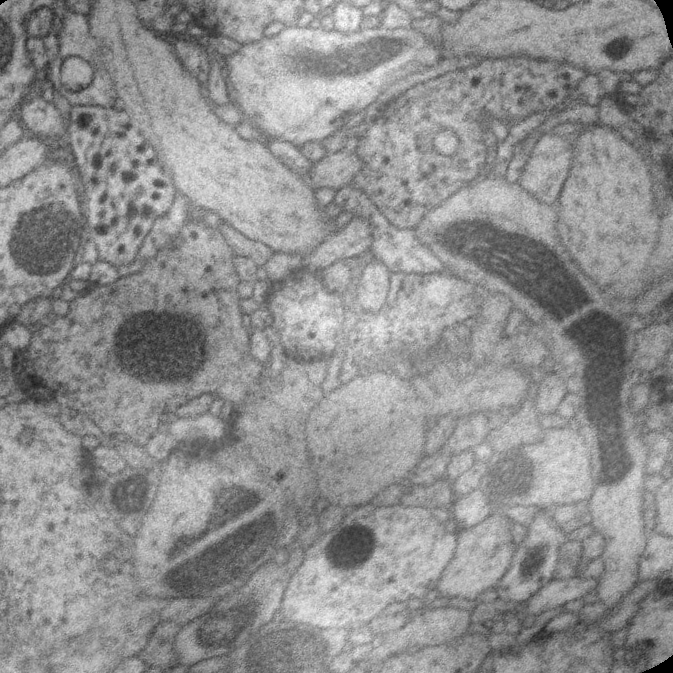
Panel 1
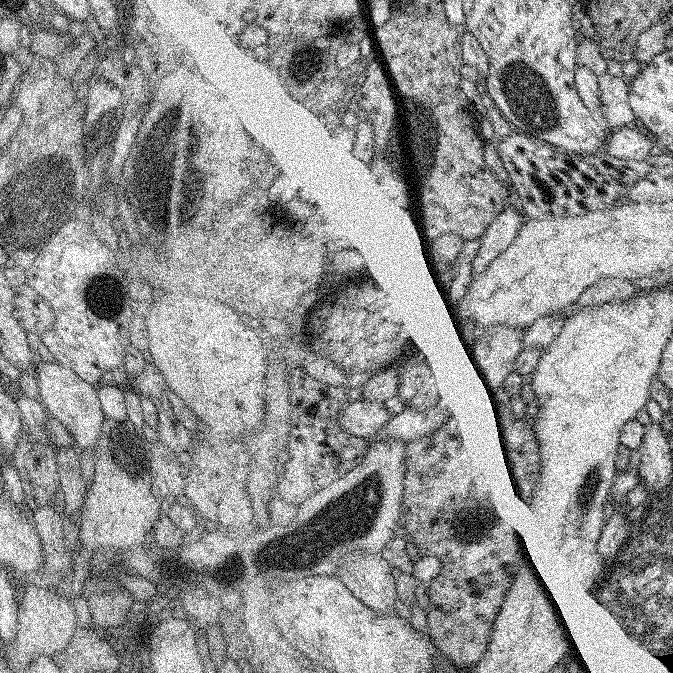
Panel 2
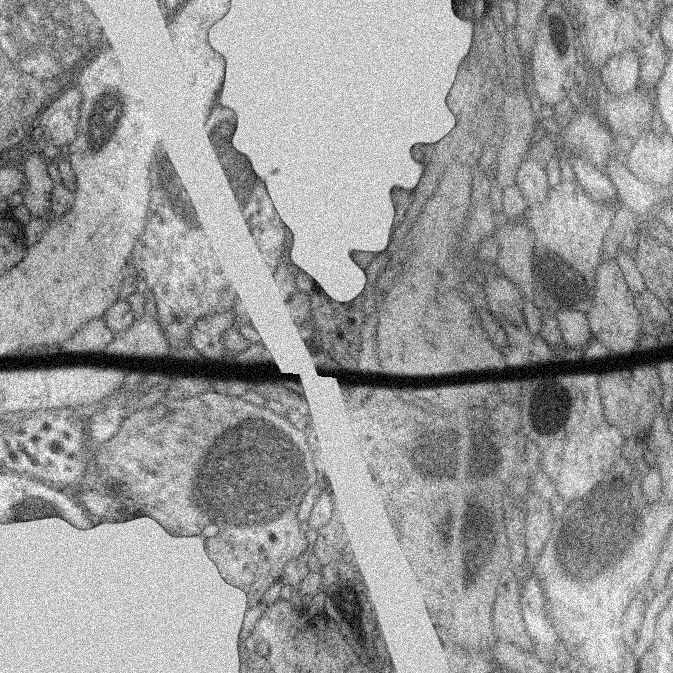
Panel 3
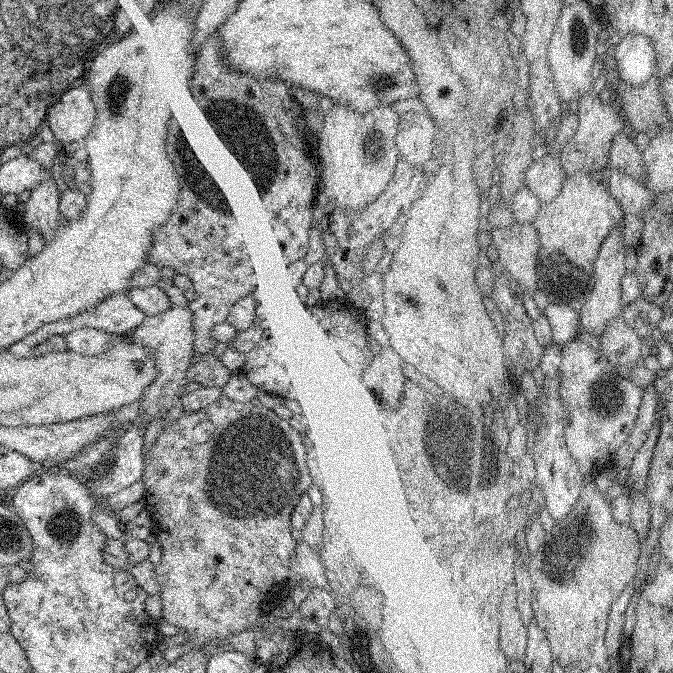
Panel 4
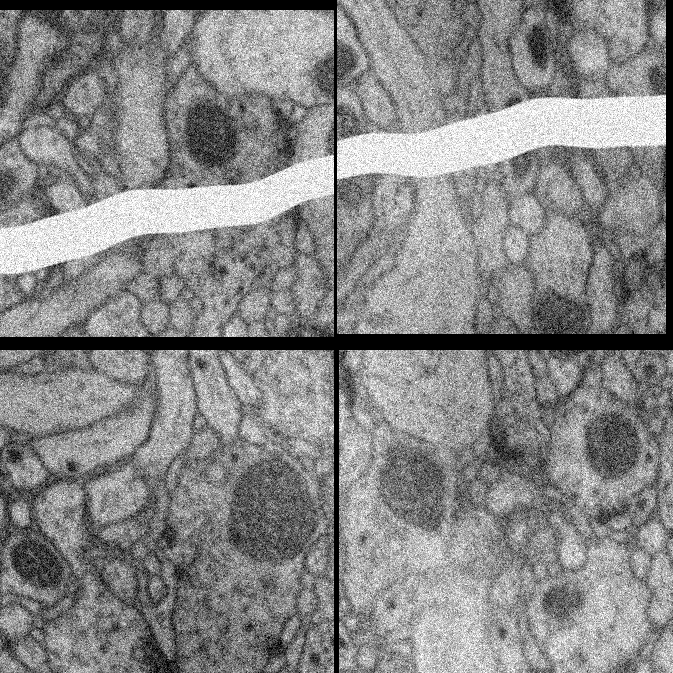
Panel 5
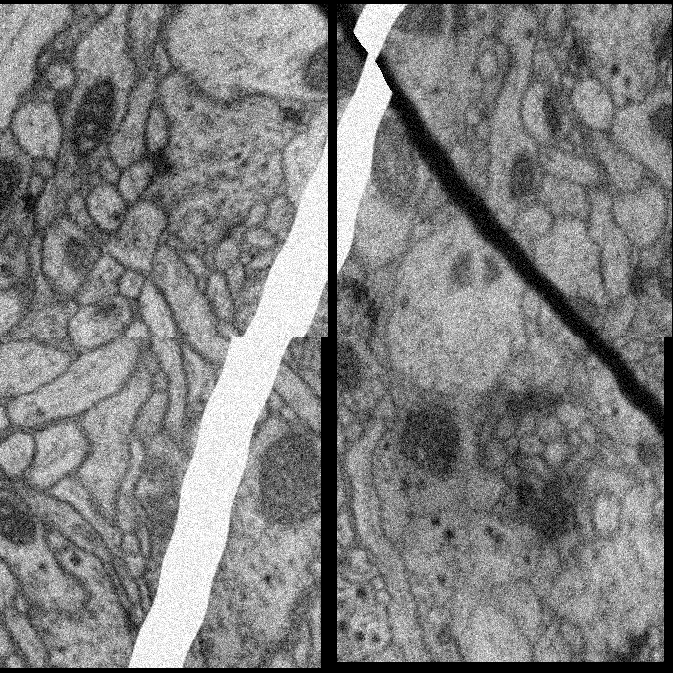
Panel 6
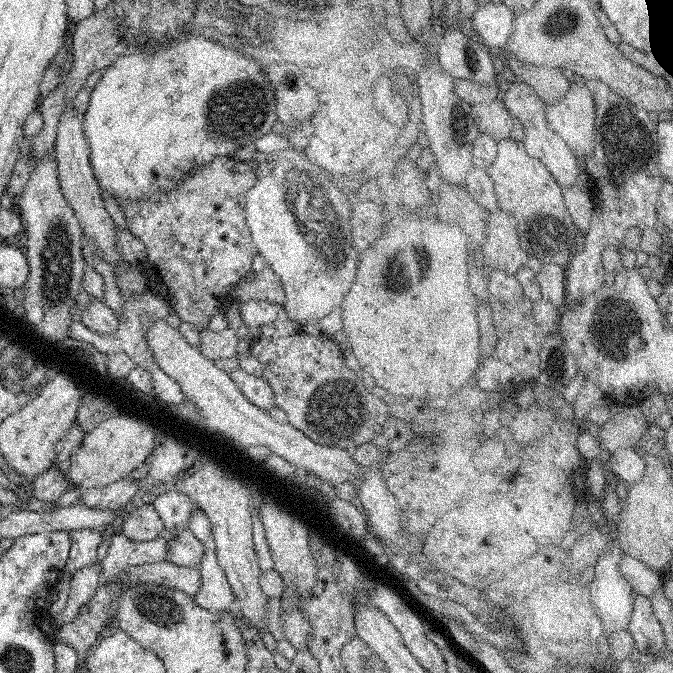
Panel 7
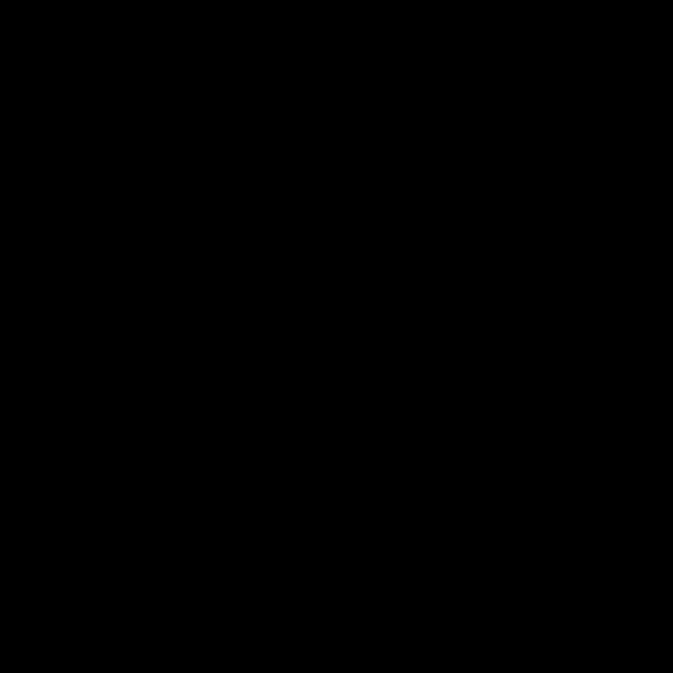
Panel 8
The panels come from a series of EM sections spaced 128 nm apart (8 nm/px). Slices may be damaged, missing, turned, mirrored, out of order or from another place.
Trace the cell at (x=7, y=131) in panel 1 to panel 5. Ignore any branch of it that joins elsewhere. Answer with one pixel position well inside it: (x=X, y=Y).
(x=29, y=564)

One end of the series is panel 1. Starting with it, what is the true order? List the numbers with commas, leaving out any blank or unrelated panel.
1, 2, 3, 4, 5, 6, 7

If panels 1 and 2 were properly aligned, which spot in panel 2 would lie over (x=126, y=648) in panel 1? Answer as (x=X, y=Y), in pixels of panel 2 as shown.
(x=134, y=45)

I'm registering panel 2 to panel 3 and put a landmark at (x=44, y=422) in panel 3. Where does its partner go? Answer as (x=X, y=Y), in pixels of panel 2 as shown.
(x=559, y=203)

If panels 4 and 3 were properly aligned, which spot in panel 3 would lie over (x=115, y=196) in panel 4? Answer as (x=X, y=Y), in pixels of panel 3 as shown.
(x=104, y=202)

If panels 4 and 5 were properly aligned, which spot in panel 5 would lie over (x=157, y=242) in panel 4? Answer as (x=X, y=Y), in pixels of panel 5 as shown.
(x=162, y=248)

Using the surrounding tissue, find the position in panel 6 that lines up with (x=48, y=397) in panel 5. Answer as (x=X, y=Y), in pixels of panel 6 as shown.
(x=4, y=357)

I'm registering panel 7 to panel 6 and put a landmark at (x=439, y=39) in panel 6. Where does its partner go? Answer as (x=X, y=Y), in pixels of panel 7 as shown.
(x=334, y=12)

